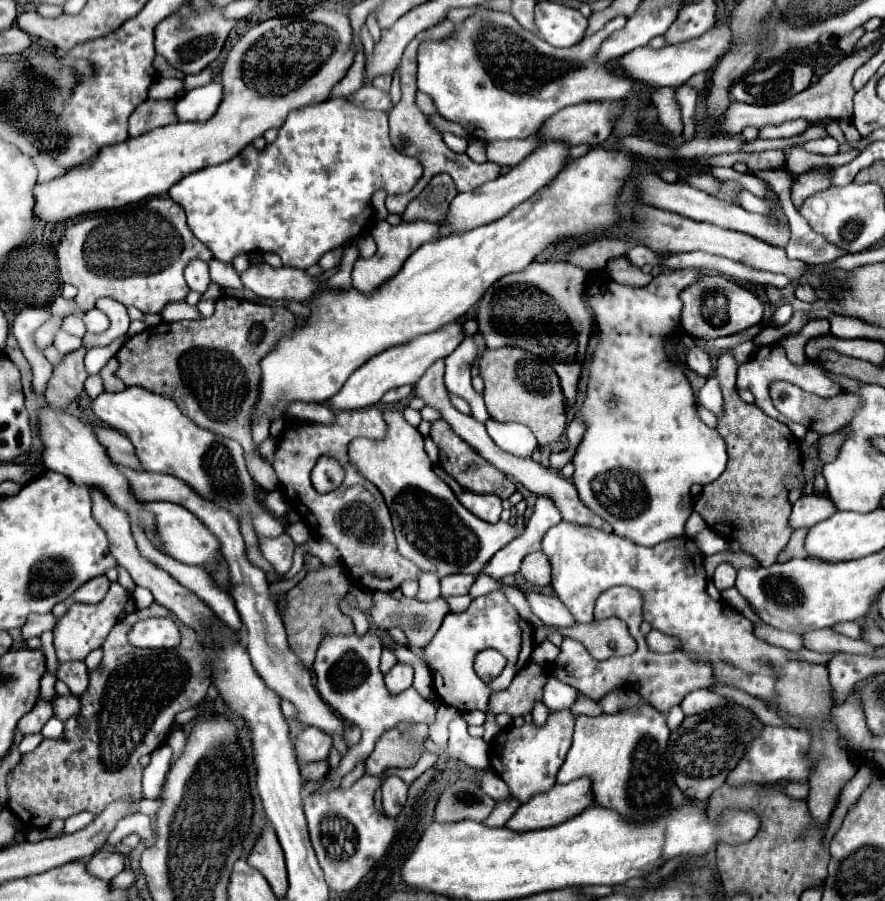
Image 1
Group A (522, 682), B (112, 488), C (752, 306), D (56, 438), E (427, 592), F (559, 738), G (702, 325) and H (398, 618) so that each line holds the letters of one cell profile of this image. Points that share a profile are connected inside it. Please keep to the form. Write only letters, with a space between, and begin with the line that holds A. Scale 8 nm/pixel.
A
B D
C G
E
F
H

